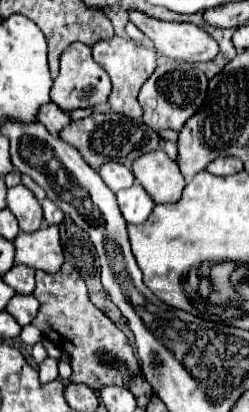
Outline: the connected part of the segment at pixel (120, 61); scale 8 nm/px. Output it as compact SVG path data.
M113 37L113 39L105 39L105 41L97 41L97 45L93 45L93 59L109 73L113 89L109 93L109 109L113 113L131 117L131 119L141 119L143 111L141 105L137 101L137 93L141 89L141 85L145 83L145 79L153 73L153 69L157 67L157 55L153 49L147 49L143 45L137 45L131 39L125 37Z

